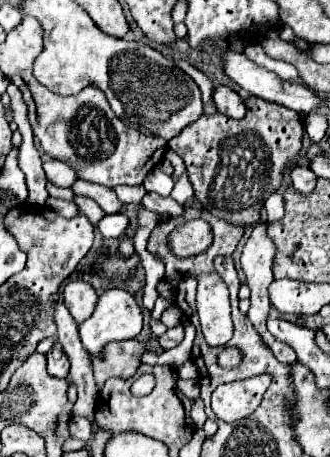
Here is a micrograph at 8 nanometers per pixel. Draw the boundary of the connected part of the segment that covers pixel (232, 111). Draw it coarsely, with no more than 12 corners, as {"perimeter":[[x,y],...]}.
{"perimeter":[[223,84],[215,86],[217,112],[231,118],[245,116],[243,98]]}

